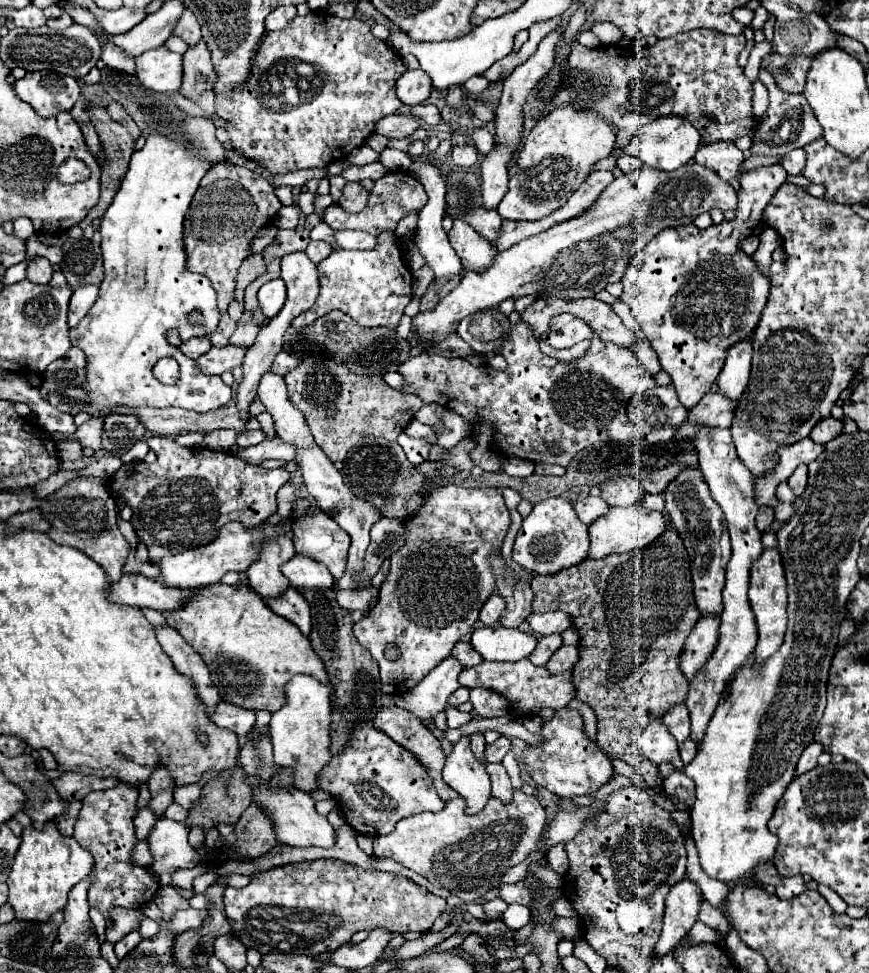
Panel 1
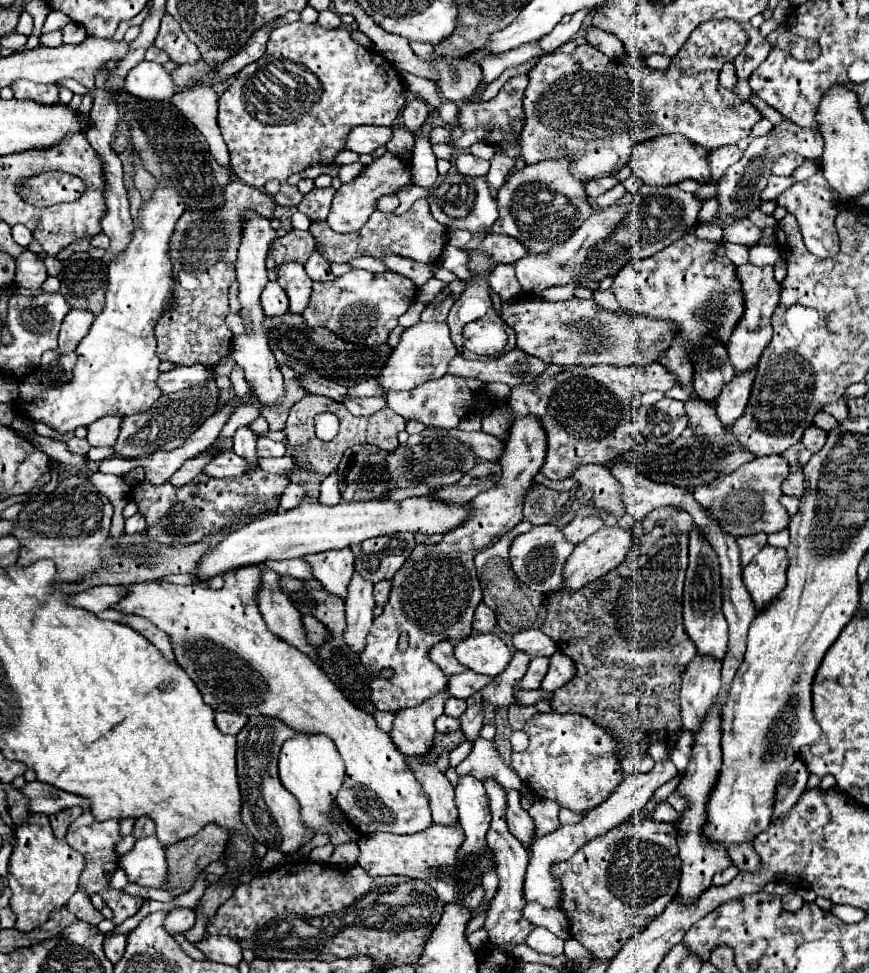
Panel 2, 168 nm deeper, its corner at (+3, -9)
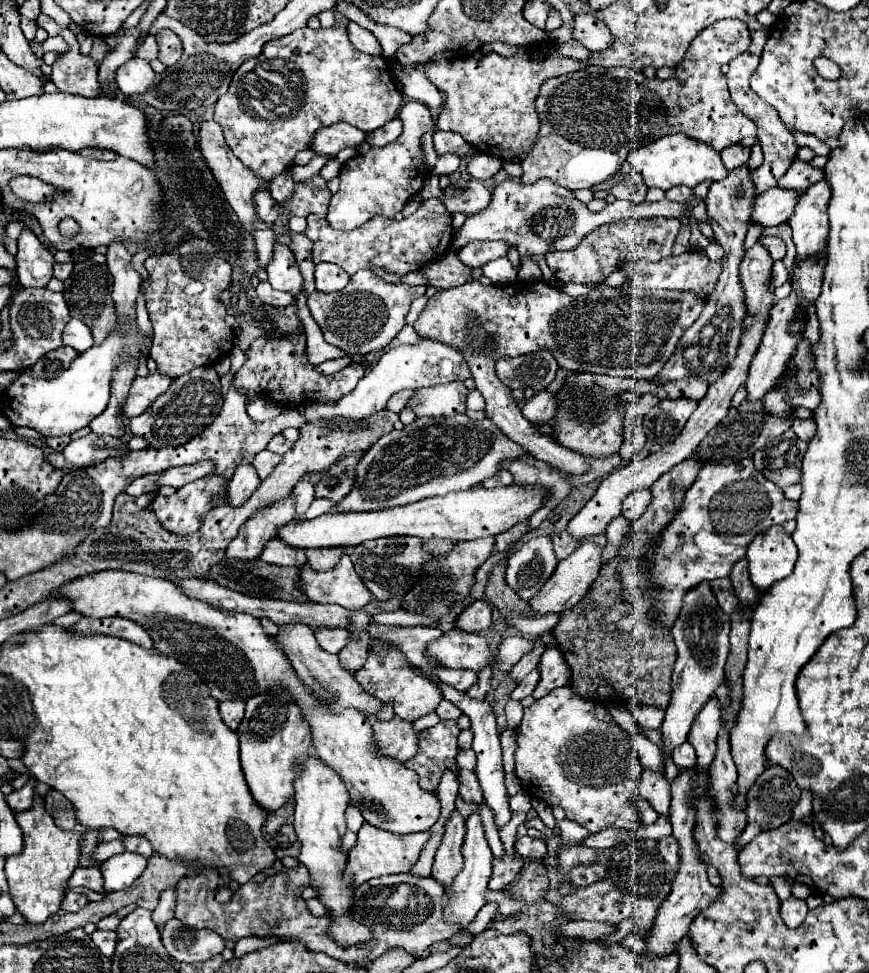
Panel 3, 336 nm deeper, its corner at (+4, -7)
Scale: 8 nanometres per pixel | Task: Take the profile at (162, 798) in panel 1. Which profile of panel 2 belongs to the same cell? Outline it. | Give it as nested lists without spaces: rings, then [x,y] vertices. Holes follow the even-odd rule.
[[[140,817],[136,823],[134,823],[134,831],[132,835],[136,839],[144,839],[144,837],[152,837],[154,835],[154,823],[148,819],[148,817]]]

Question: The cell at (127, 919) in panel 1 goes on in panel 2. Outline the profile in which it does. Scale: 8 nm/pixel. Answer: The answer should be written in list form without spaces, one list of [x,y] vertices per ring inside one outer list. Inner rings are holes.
[[[78,889],[74,895],[72,895],[72,899],[68,901],[68,911],[72,911],[78,919],[82,919],[82,921],[86,921],[86,923],[90,923],[90,925],[98,925],[104,917],[100,915],[100,911],[96,911],[94,909],[94,905],[90,903],[90,897],[88,897],[88,893],[84,891],[84,889]]]

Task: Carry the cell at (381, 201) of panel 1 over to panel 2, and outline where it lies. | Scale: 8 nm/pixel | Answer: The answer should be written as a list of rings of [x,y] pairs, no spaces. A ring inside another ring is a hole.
[[[420,199],[416,201],[410,211],[402,217],[394,215],[394,213],[380,213],[374,211],[370,215],[370,219],[366,221],[366,225],[350,235],[336,235],[326,221],[316,221],[310,225],[310,233],[316,237],[318,245],[322,247],[322,257],[330,263],[348,263],[354,257],[362,257],[362,255],[370,255],[376,259],[382,259],[386,255],[400,255],[400,257],[408,257],[420,263],[436,263],[440,259],[440,253],[446,245],[446,227],[440,225],[428,207],[428,201]]]

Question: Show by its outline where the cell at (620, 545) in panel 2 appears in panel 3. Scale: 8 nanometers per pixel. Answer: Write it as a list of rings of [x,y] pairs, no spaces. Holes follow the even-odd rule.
[[[593,541],[589,543],[581,543],[567,559],[559,561],[555,573],[549,577],[549,581],[539,589],[539,593],[529,601],[531,609],[535,613],[561,613],[573,605],[577,605],[585,593],[589,591],[591,583],[597,579],[599,571],[603,565],[603,557],[601,557],[601,547]]]

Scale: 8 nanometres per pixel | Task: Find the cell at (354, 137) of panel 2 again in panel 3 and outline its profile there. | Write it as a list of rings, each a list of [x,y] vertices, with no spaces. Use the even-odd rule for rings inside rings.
[[[335,123],[331,127],[323,127],[315,139],[311,149],[315,153],[325,153],[329,157],[335,157],[345,147],[359,147],[365,141],[367,133],[351,127],[349,123]]]

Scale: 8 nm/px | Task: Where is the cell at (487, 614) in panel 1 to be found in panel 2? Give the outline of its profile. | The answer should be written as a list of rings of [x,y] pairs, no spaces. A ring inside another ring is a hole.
[[[480,603],[474,611],[474,629],[478,633],[486,633],[486,631],[492,631],[496,625],[496,617],[492,613],[492,609],[484,603]]]

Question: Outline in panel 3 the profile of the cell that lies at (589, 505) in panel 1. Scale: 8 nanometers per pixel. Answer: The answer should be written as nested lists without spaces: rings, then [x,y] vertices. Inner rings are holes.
[[[561,531],[561,533],[555,533],[555,535],[553,535],[553,545],[555,545],[555,555],[557,555],[557,559],[565,559],[571,551],[577,549],[579,541],[577,541],[575,537],[571,537],[571,533]]]

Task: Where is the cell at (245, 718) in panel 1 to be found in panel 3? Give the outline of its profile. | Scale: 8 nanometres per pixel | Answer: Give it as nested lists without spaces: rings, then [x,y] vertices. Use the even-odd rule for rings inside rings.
[[[223,701],[219,703],[219,713],[221,713],[221,719],[223,723],[235,731],[243,719],[243,713],[245,713],[245,703],[243,701]]]

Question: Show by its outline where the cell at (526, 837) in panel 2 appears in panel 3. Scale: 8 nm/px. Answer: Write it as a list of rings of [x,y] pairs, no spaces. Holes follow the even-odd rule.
[[[519,835],[515,839],[515,851],[521,857],[545,857],[547,855],[547,845],[543,839],[529,837],[529,835]]]

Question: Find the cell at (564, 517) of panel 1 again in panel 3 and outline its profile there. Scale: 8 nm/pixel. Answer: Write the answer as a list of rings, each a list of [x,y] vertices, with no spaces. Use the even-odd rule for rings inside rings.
[[[533,537],[509,557],[507,583],[521,599],[531,599],[553,575],[557,563],[551,537]]]

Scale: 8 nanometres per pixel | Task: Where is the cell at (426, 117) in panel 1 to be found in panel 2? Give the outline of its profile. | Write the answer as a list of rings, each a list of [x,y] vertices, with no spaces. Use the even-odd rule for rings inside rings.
[[[432,127],[430,141],[432,143],[452,143],[452,137],[450,137],[450,131],[444,127]]]

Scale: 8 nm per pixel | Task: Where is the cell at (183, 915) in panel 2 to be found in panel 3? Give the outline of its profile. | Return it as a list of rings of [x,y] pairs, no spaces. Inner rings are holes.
[[[167,889],[159,897],[159,905],[153,911],[153,921],[157,925],[165,925],[175,913],[175,889]]]

